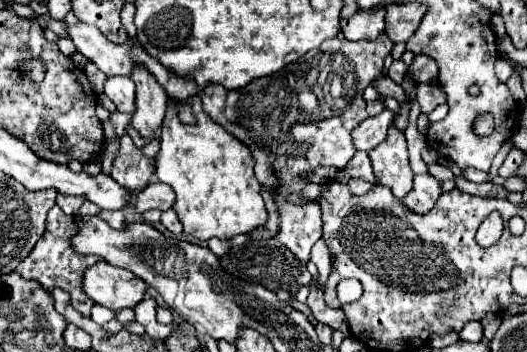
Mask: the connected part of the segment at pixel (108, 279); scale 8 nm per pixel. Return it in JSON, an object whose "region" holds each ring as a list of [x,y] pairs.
{"region":[[[96,262],[84,272],[82,288],[88,298],[110,310],[134,308],[146,292],[146,284],[128,270]]]}

